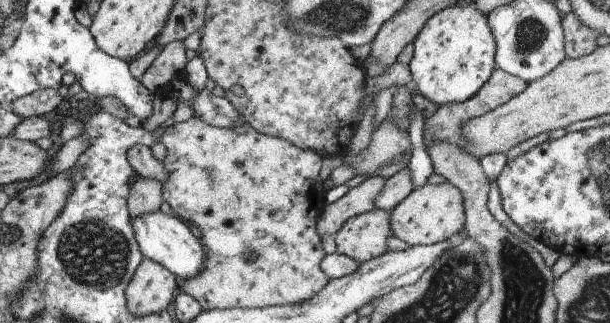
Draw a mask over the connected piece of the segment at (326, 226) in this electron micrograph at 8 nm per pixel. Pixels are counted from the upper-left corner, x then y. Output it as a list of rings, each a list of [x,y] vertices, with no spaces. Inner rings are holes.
[[[382,176],[369,177],[335,203],[323,204],[316,224],[320,239],[324,236],[334,237],[350,218],[377,208],[376,198],[383,191],[386,179]]]

